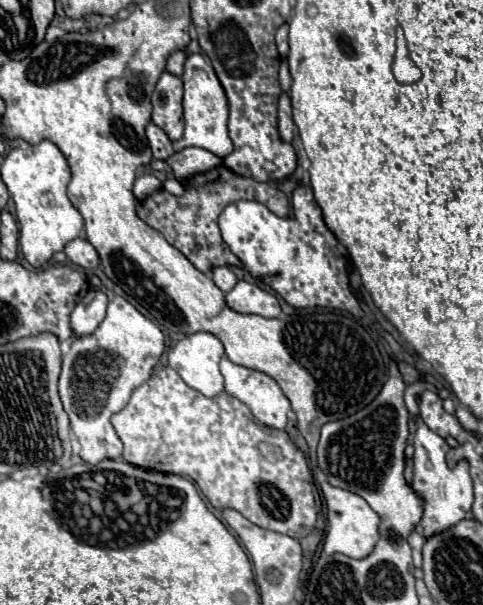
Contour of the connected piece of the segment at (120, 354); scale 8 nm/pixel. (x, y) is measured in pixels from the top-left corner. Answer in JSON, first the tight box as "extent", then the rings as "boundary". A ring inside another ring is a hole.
{"extent":[58,296,164,464],"boundary":[[[122,296],[110,300],[106,318],[94,334],[72,340],[68,354],[62,358],[58,392],[62,406],[70,416],[70,428],[82,448],[78,456],[86,464],[122,456],[122,442],[110,424],[110,416],[120,412],[128,404],[130,394],[152,376],[164,348],[162,330]]]}

